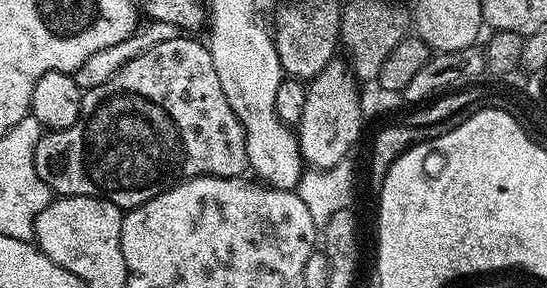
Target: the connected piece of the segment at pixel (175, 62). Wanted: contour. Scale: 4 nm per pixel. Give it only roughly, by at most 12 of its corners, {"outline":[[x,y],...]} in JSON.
{"outline":[[182,34],[81,93],[35,170],[138,208],[241,178],[239,122]]}

